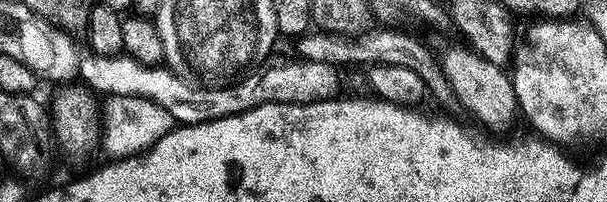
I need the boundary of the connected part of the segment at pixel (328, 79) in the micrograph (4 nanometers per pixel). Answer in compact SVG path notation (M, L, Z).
M124 53L120 55L90 54L81 75L94 92L105 97L138 95L163 106L181 125L206 123L223 117L238 115L268 103L318 103L334 98L341 87L338 68L323 61L294 57L286 63L258 66L230 87L198 87L188 79L181 79L175 72L162 65L148 67Z

